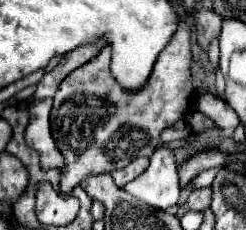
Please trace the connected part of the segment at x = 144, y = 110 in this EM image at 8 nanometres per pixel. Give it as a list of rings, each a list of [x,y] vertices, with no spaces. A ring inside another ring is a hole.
[[[185,18],[179,20],[179,28],[165,46],[165,50],[159,54],[153,72],[143,88],[139,90],[125,90],[111,74],[111,48],[105,46],[101,52],[83,64],[81,68],[73,70],[59,86],[59,90],[53,96],[53,110],[51,110],[51,132],[59,146],[59,150],[65,156],[63,176],[61,176],[61,192],[71,192],[81,180],[89,174],[99,172],[113,172],[123,166],[127,166],[133,158],[139,156],[151,156],[161,146],[161,132],[169,126],[173,126],[177,120],[183,118],[189,106],[189,98],[193,94],[193,76],[191,76],[191,28]]]

